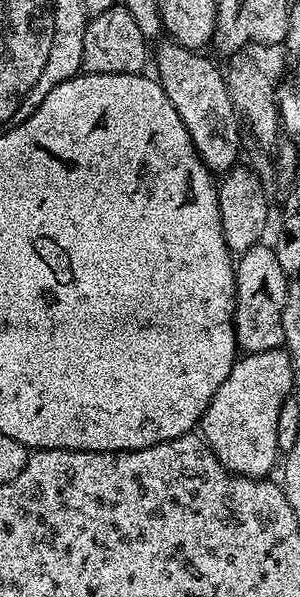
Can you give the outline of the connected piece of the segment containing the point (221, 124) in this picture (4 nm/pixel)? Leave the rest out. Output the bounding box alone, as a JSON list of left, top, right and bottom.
[156,39,243,175]

